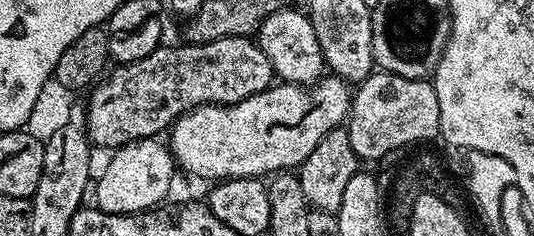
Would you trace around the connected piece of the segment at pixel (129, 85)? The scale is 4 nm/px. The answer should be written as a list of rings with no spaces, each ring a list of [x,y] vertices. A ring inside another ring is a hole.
[[[251,37],[223,38],[213,42],[183,45],[162,44],[154,52],[150,52],[150,56],[142,56],[142,60],[117,65],[112,75],[109,73],[103,81],[91,87],[87,95],[86,133],[93,147],[117,148],[139,138],[155,138],[163,135],[163,130],[165,133],[181,116],[189,114],[199,106],[237,106],[242,100],[260,94],[273,85],[274,75],[270,60]]]

